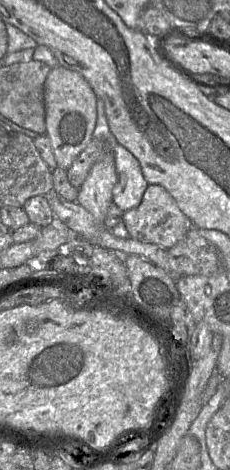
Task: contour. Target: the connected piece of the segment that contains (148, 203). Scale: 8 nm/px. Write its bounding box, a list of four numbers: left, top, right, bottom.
[122,184,192,250]

